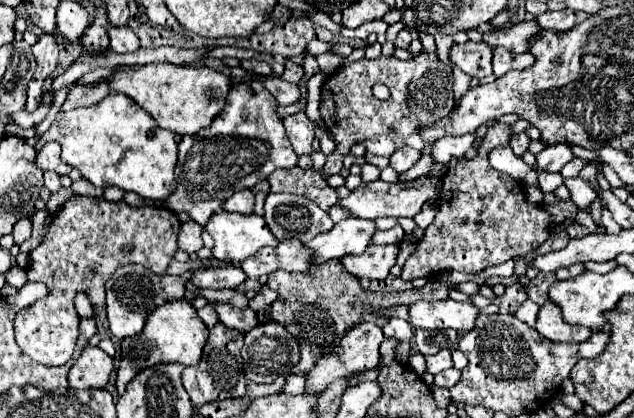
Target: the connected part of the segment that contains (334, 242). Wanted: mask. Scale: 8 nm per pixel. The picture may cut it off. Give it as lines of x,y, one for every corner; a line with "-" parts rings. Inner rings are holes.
346,218
344,222
334,224
332,230
318,234
306,246
314,250
316,262
326,262
332,258
342,258
346,254
362,254
376,234
376,224
372,220

